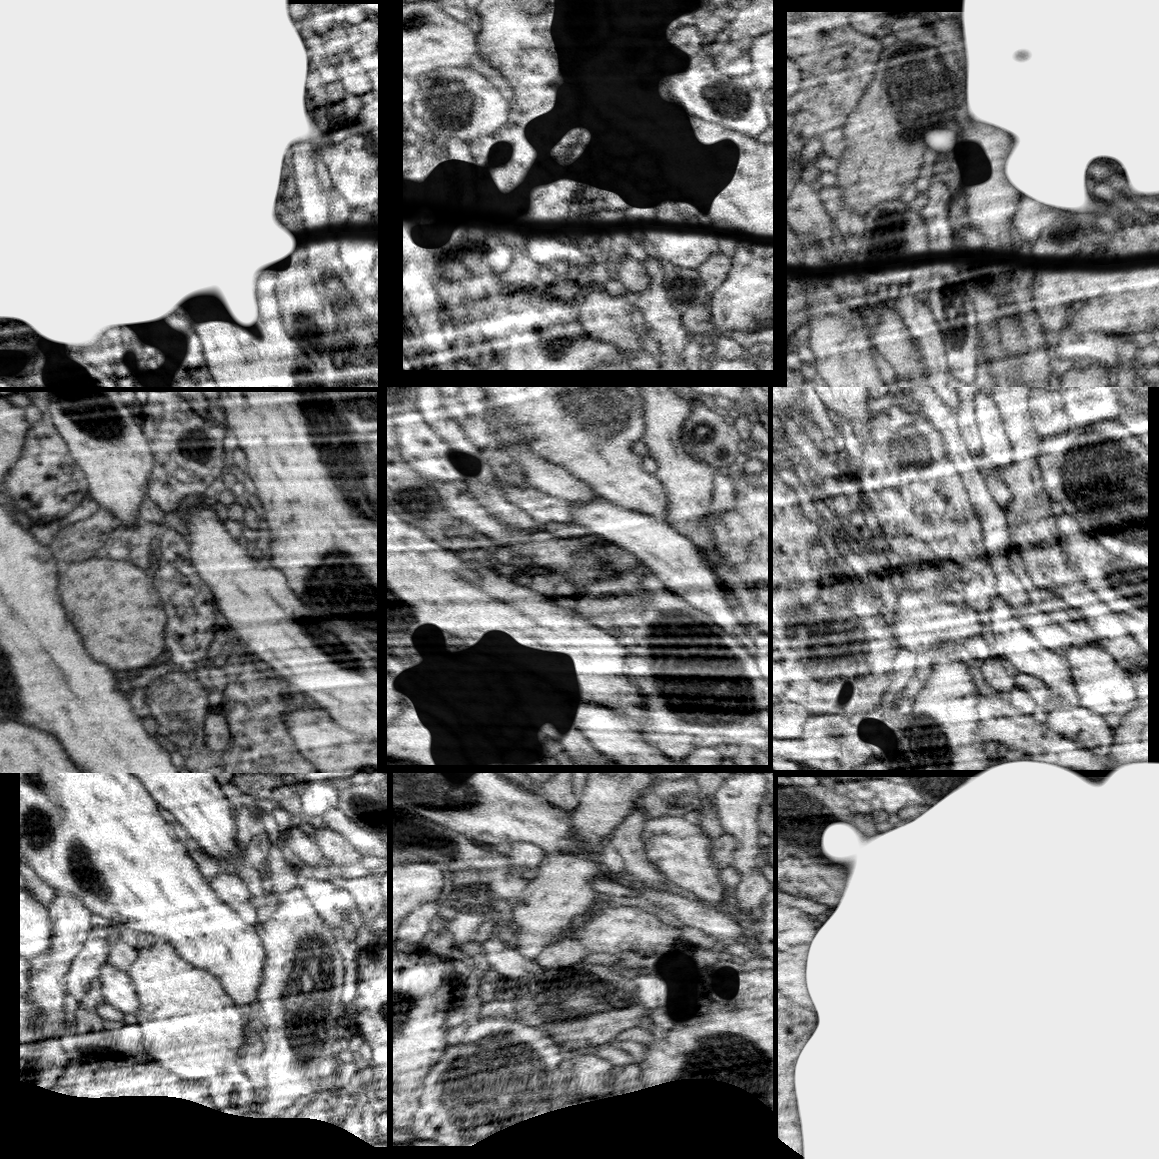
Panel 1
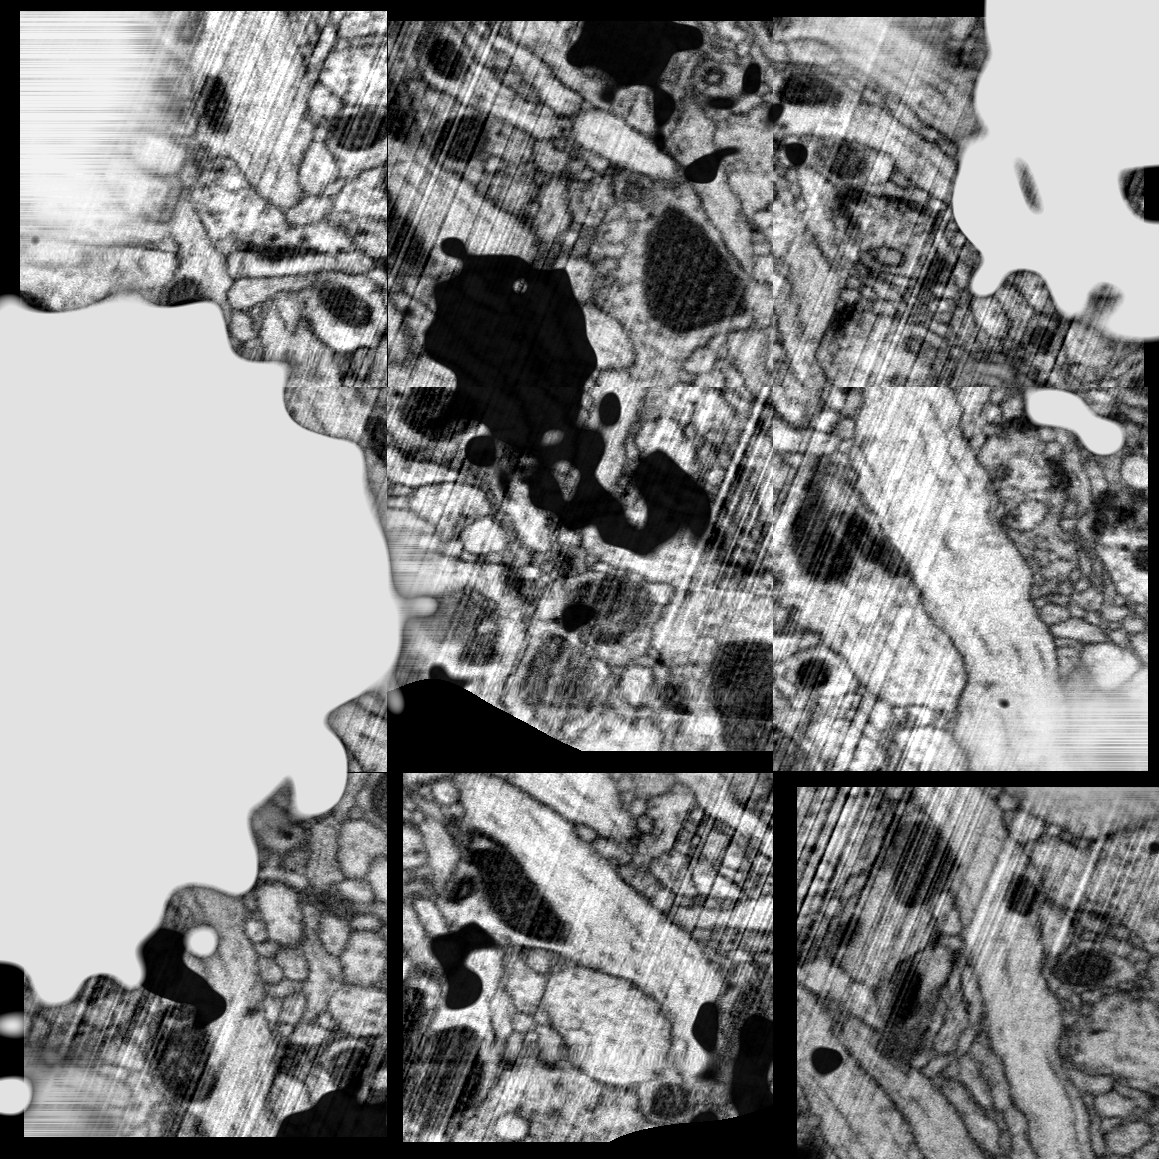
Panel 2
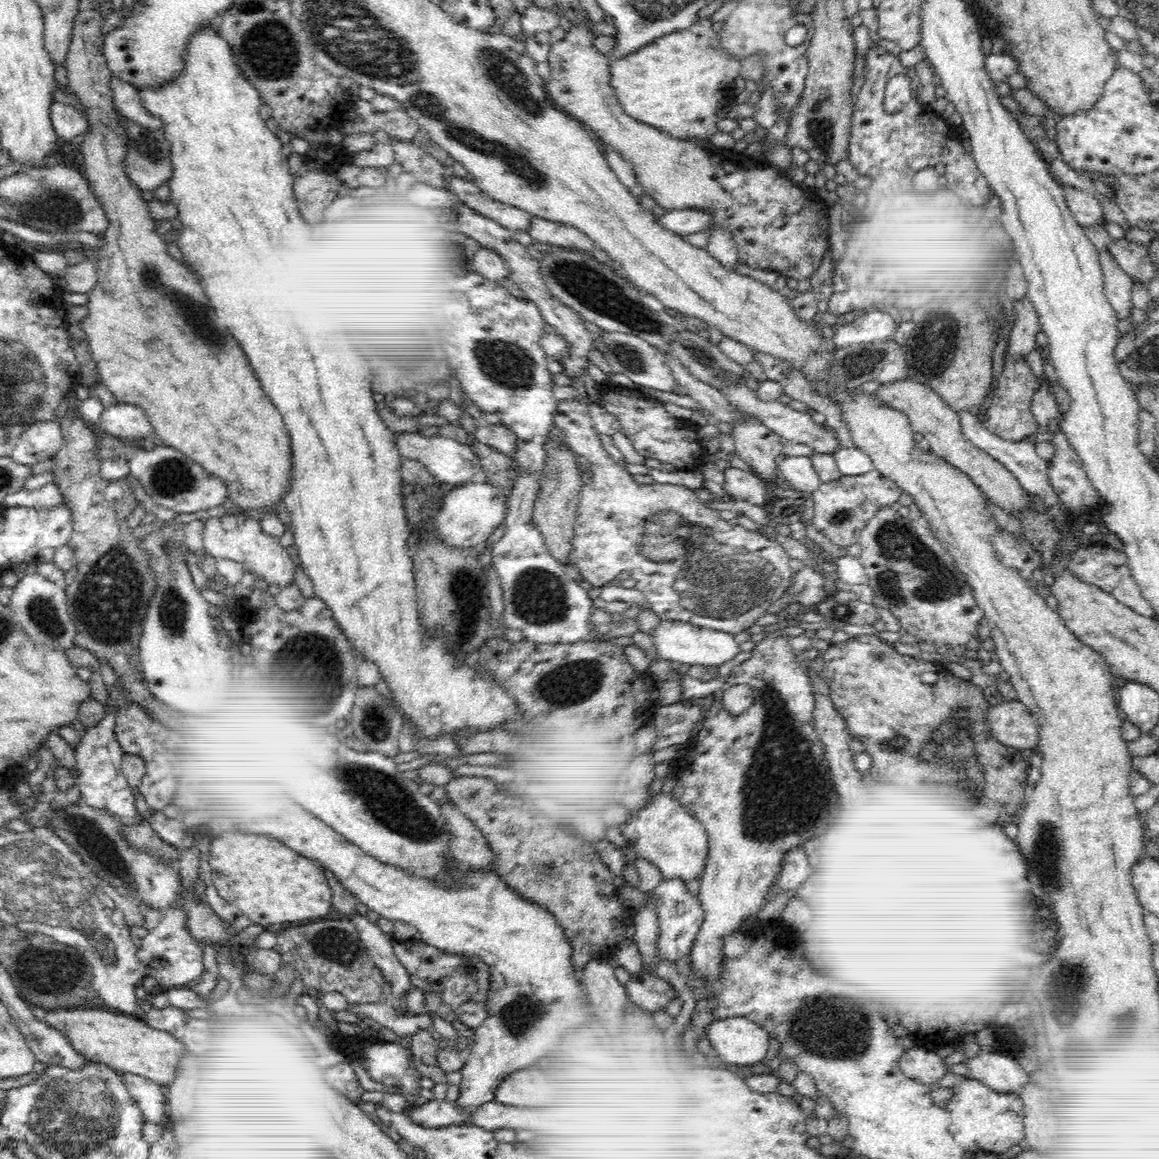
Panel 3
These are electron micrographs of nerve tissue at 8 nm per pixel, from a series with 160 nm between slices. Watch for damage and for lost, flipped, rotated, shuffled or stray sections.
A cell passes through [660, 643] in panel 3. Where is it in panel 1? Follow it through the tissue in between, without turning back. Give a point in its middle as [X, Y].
[673, 560]

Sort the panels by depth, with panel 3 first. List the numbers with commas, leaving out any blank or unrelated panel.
3, 2, 1

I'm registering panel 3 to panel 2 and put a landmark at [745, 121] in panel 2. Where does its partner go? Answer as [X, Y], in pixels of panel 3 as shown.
[861, 643]

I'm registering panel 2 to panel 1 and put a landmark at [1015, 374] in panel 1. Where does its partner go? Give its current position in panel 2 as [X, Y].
[1061, 1136]

